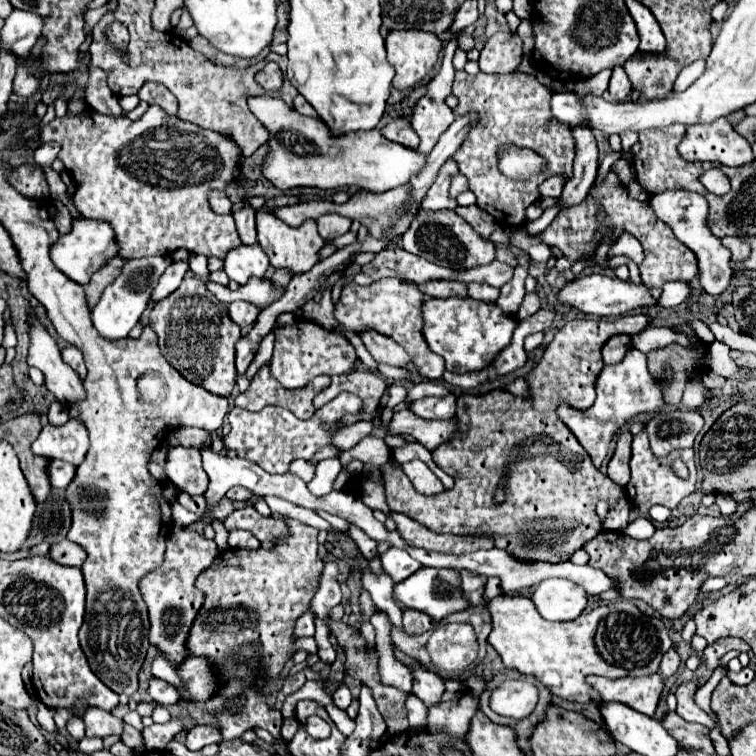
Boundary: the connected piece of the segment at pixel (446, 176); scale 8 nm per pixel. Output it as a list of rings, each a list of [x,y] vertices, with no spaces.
[[[447,161],[447,165],[443,165],[443,171],[439,171],[439,177],[435,179],[435,183],[431,185],[431,189],[427,191],[427,195],[421,201],[423,209],[429,211],[439,211],[439,209],[454,210],[458,206],[451,197],[449,197],[449,183],[451,183],[451,175],[457,173],[459,169],[455,167],[453,161]]]

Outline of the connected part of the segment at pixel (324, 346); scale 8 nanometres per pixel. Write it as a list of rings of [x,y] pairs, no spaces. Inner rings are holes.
[[[297,319],[293,325],[285,325],[275,331],[271,375],[275,375],[275,379],[287,389],[299,389],[317,375],[347,373],[347,369],[353,369],[355,365],[357,365],[355,347],[341,333],[325,331],[313,321]]]

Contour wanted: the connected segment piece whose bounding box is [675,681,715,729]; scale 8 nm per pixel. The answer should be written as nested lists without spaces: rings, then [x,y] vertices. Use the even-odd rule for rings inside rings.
[[[685,681],[679,685],[675,697],[677,697],[677,713],[689,721],[689,723],[701,723],[707,729],[715,727],[715,721],[709,713],[705,713],[701,707],[697,707],[695,703],[695,693],[701,685],[697,681]]]

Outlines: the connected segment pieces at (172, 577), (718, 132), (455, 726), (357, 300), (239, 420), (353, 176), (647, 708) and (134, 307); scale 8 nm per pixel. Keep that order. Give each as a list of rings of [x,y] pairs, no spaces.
[[[175,527],[167,537],[167,551],[165,561],[159,569],[147,573],[139,581],[139,589],[143,595],[143,601],[149,611],[149,643],[159,649],[159,653],[177,669],[187,657],[187,637],[191,631],[191,625],[205,601],[203,591],[195,589],[195,579],[199,573],[209,569],[209,565],[219,555],[219,549],[215,541],[205,539],[197,531],[191,531],[187,527]]]
[[[727,119],[715,125],[689,125],[679,153],[689,161],[713,161],[727,167],[741,167],[755,161],[751,143],[741,137]]]
[[[461,695],[459,699],[441,702],[441,705],[431,707],[428,709],[426,730],[431,733],[449,733],[449,735],[467,733],[477,703],[479,701],[473,695]]]
[[[399,279],[375,281],[369,287],[349,283],[343,287],[341,299],[335,305],[335,319],[341,323],[343,329],[351,329],[355,333],[359,333],[363,329],[381,331],[383,335],[397,341],[409,353],[419,375],[423,375],[425,379],[441,379],[441,375],[445,371],[445,361],[443,361],[443,357],[431,353],[427,349],[427,343],[423,341],[421,303],[423,303],[423,295],[419,293],[417,285],[405,283]]]
[[[341,393],[335,401],[319,409],[309,421],[301,421],[291,411],[279,407],[265,407],[259,413],[251,413],[247,409],[233,409],[229,413],[231,433],[223,437],[223,445],[227,451],[237,451],[239,457],[259,463],[259,467],[269,473],[287,473],[291,461],[311,459],[317,449],[329,445],[333,431],[321,429],[321,419],[331,423],[341,419],[345,413],[359,413],[359,397],[351,393]]]
[[[261,95],[249,97],[247,105],[259,123],[269,131],[267,155],[261,163],[261,171],[263,177],[279,191],[293,187],[341,189],[355,185],[371,193],[383,193],[399,185],[407,185],[409,177],[419,173],[423,167],[425,155],[383,139],[379,129],[335,137],[321,119],[299,115],[283,99]]]
[[[655,673],[651,677],[623,677],[623,679],[605,679],[605,677],[587,677],[587,681],[601,693],[603,701],[623,703],[643,715],[653,717],[657,701],[665,689],[663,679]]]
[[[139,257],[139,259],[127,259],[121,273],[109,287],[103,289],[97,305],[91,311],[91,319],[95,329],[109,339],[123,339],[127,333],[141,321],[143,311],[149,305],[151,291],[159,283],[159,277],[163,271],[169,267],[171,259],[169,257]]]

